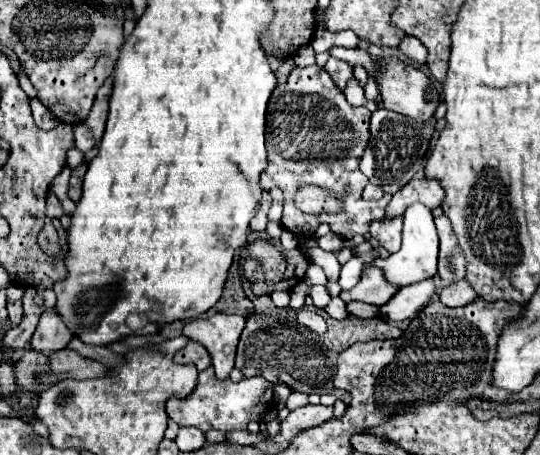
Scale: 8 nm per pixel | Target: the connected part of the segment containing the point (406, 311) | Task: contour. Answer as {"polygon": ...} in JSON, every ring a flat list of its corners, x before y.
{"polygon":[[435,278,417,282,413,286,403,286,387,304,381,306,381,316,393,322,413,318,421,308,425,308,435,294]]}

